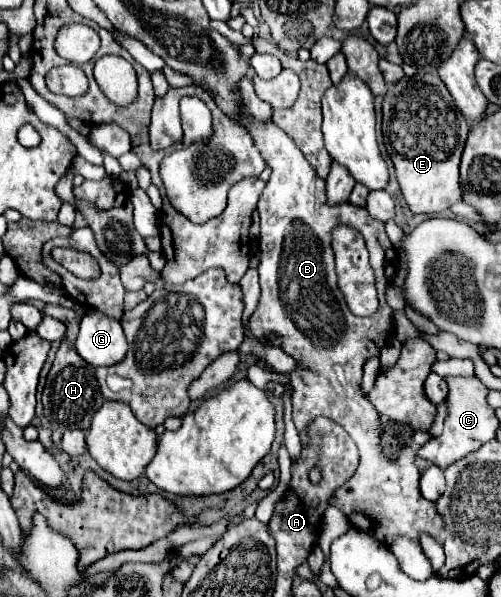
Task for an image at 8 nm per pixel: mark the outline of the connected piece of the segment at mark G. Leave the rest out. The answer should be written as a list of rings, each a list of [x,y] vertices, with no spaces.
[[[89,308],[81,320],[81,330],[75,346],[79,356],[83,356],[85,362],[93,366],[117,364],[127,354],[127,338],[121,322],[97,308]]]

